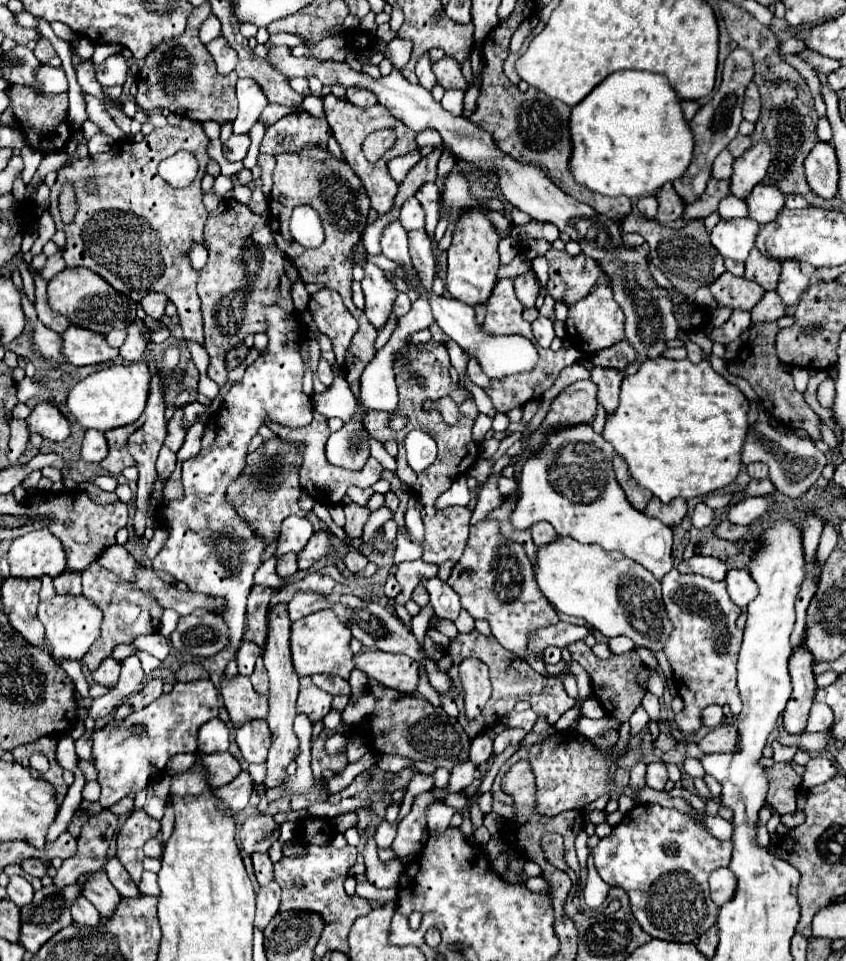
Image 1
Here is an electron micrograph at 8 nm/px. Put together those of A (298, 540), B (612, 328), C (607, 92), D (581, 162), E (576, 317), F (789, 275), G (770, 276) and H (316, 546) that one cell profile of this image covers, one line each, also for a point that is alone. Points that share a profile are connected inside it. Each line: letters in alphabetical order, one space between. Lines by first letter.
A
B E
C D
F
G
H

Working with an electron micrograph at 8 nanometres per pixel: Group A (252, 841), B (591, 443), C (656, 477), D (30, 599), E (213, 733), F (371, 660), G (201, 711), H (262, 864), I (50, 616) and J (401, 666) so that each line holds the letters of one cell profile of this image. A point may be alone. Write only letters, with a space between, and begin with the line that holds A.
A
B
C
D
E
F J
G
H
I

